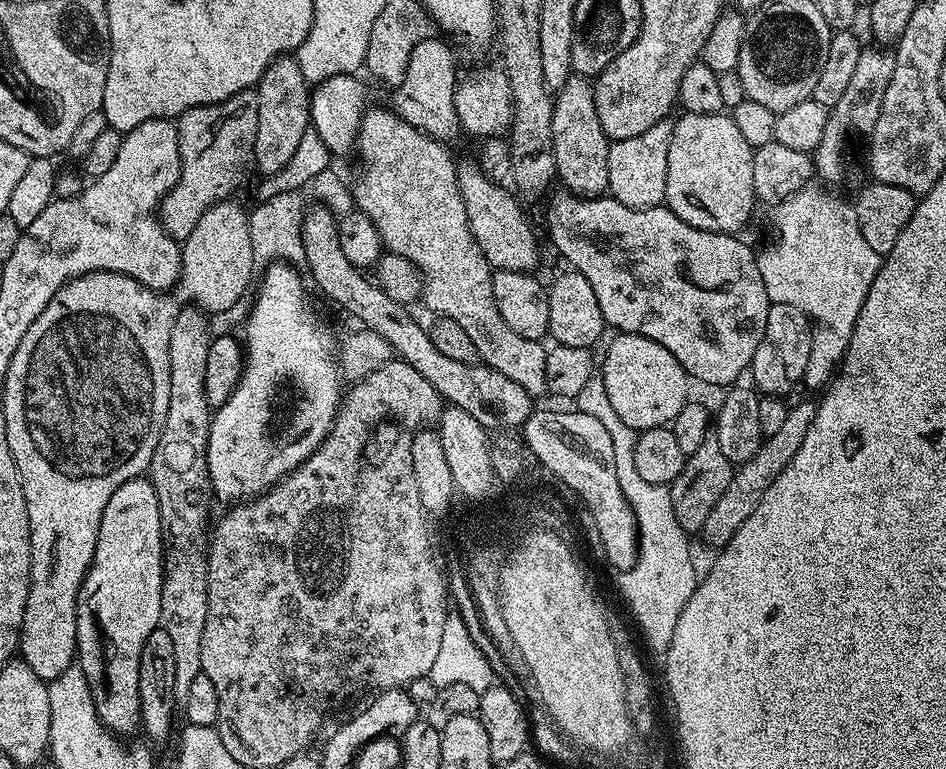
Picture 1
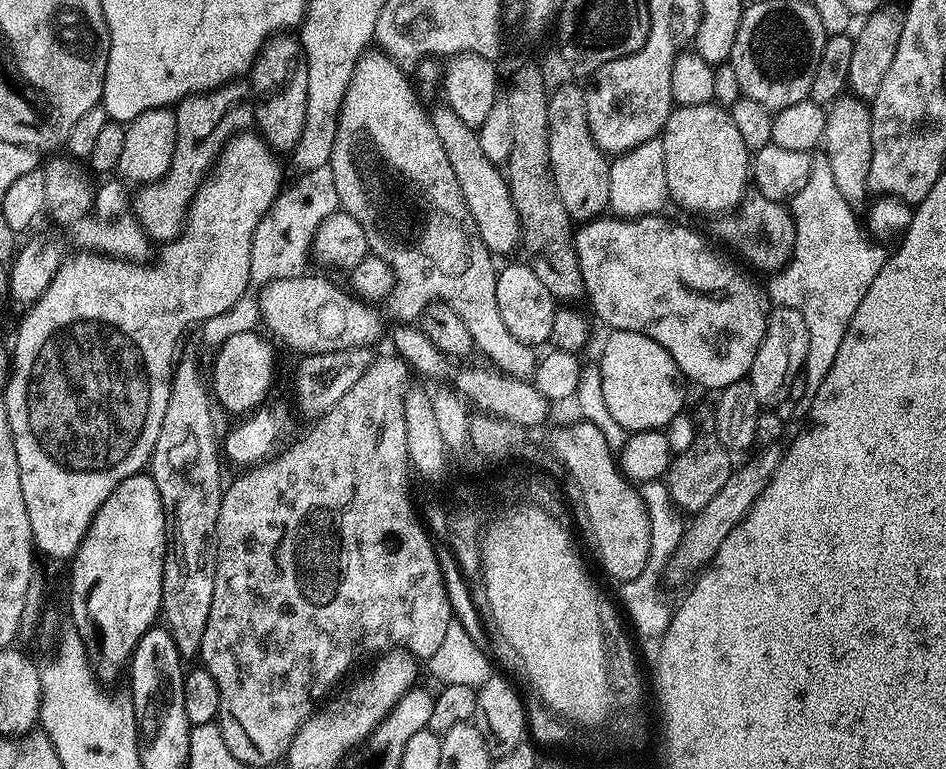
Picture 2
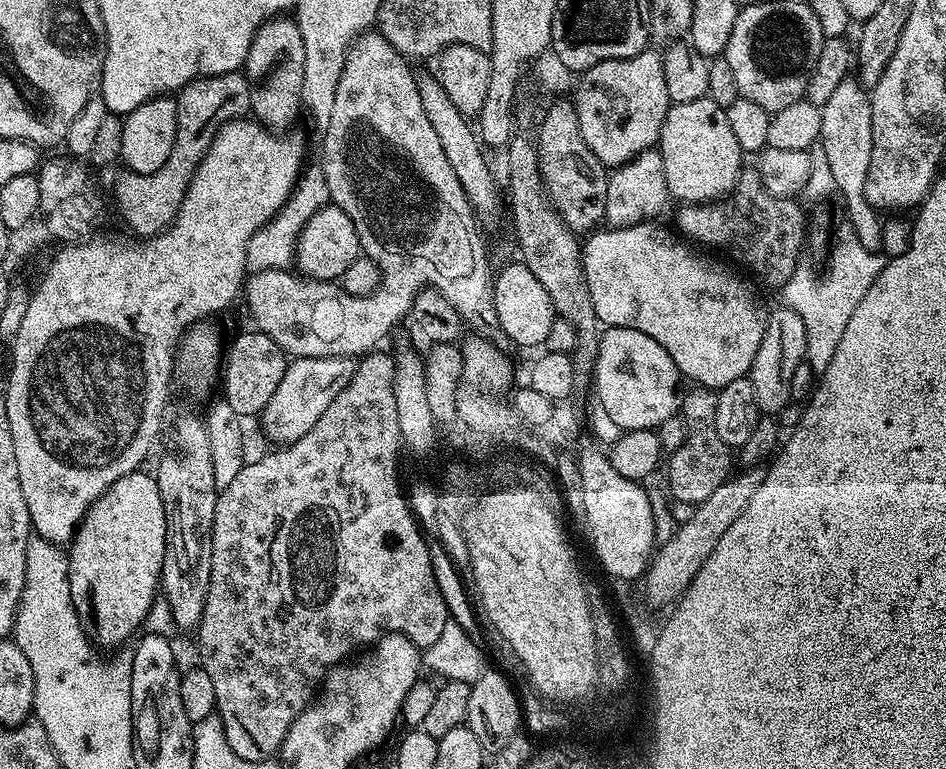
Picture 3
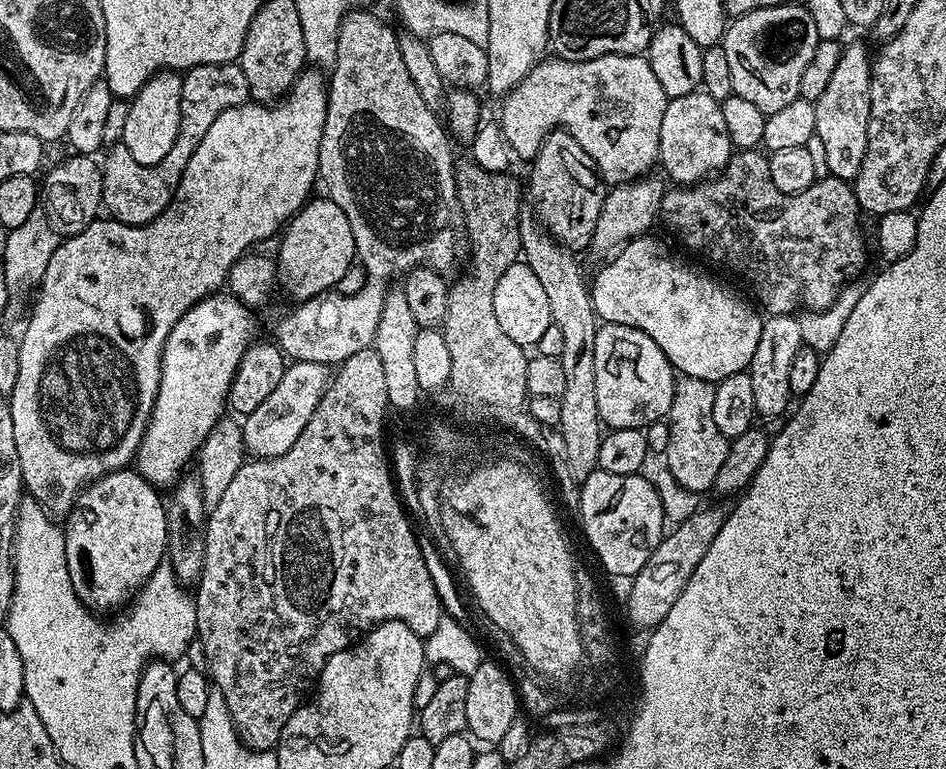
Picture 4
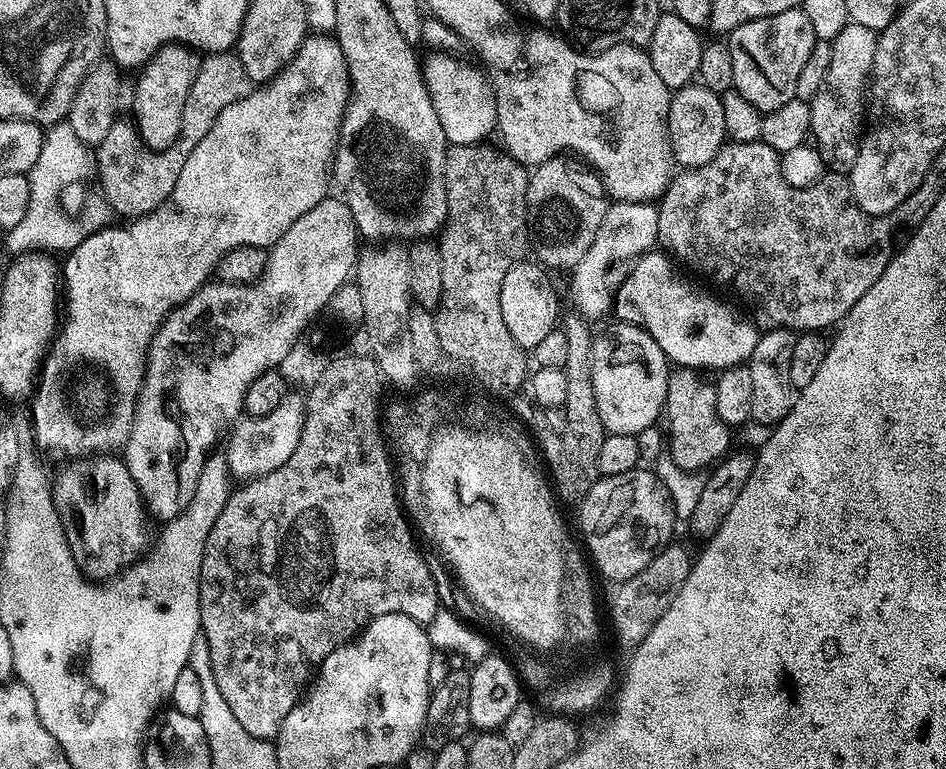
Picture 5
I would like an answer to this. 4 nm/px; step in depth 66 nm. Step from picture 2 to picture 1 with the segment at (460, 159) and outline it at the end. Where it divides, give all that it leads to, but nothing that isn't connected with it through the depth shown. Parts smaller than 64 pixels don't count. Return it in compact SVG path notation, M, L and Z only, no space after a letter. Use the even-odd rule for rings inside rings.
M476 162L461 163L456 169L456 181L462 194L462 202L466 206L470 230L486 258L489 269L535 273L536 263L540 260L536 232L532 229L523 206L507 192L509 189L495 184Z

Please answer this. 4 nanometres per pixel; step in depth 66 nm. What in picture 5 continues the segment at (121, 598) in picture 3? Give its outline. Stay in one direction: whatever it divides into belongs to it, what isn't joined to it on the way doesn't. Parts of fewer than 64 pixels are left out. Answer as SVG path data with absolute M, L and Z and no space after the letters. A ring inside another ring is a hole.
M112 456L84 458L79 462L67 465L64 476L54 480L52 484L52 501L60 511L60 521L66 534L66 542L70 546L70 554L84 575L91 582L108 582L131 567L149 551L148 520L150 513L145 507L144 496L134 482L130 470L123 459Z

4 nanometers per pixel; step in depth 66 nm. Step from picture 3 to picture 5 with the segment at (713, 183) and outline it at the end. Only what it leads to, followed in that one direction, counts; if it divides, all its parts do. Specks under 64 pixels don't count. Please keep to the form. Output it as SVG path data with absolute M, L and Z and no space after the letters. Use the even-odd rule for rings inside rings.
M699 82L690 83L685 88L678 88L672 92L672 101L668 111L668 141L672 147L673 161L681 169L706 166L706 162L710 162L714 154L718 154L718 150L724 147L728 131L726 130L726 118L722 114L720 98L721 93L710 90Z

